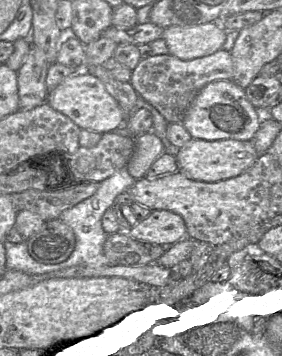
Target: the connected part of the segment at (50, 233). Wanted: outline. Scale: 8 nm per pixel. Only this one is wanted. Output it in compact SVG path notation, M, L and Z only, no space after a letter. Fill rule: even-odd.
M59 218L45 221L42 229L27 240L30 255L45 265L65 262L76 245L74 231Z

